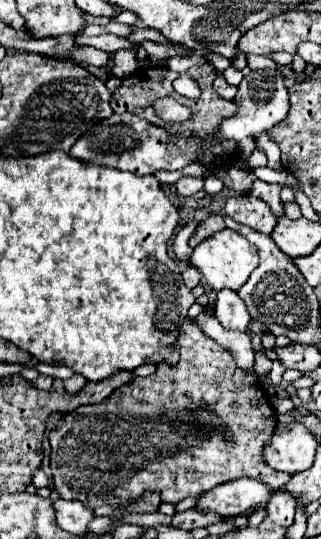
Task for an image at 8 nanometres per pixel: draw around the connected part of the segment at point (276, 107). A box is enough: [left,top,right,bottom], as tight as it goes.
[213,70,289,160]

